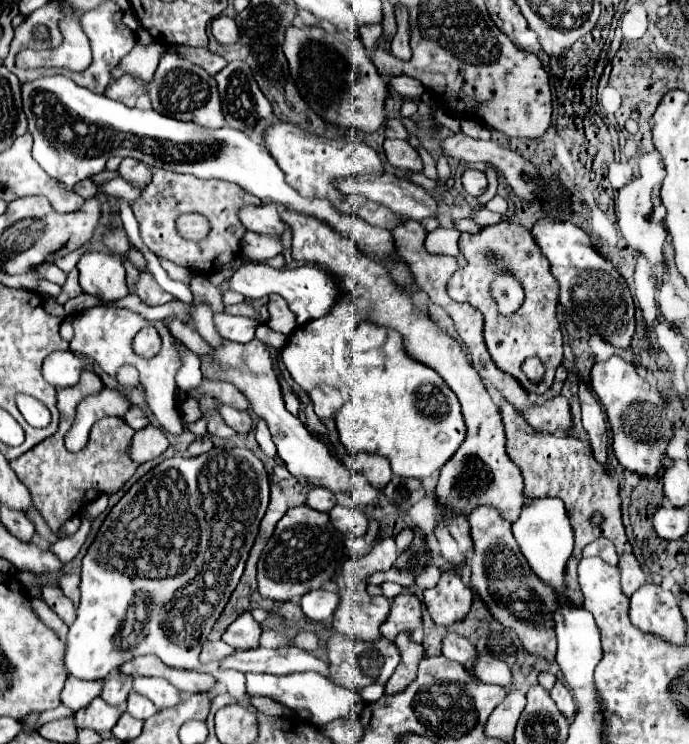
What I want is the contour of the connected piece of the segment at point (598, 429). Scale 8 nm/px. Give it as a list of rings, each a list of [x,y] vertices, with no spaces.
[[[579,377],[579,401],[583,407],[583,427],[589,433],[589,441],[593,445],[593,455],[597,461],[607,465],[607,425],[605,425],[605,415],[599,405],[599,401],[591,395],[587,389],[585,381]]]

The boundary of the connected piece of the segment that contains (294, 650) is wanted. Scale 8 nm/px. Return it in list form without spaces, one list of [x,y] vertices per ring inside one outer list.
[[[281,647],[281,649],[247,649],[235,651],[221,661],[223,669],[235,669],[241,673],[271,673],[271,675],[287,675],[287,673],[303,673],[317,671],[325,677],[333,675],[333,669],[327,661],[317,659],[313,653],[307,653],[299,647]]]

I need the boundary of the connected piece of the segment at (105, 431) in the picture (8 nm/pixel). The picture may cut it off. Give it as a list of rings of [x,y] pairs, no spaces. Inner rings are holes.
[[[83,371],[75,387],[67,387],[57,393],[57,409],[61,415],[57,433],[49,439],[43,439],[43,443],[37,443],[31,451],[9,463],[19,481],[31,491],[35,499],[35,509],[41,513],[45,523],[59,539],[65,537],[61,527],[67,519],[79,515],[79,511],[101,493],[109,495],[119,491],[137,469],[137,463],[129,459],[129,455],[125,455],[135,431],[121,417],[105,417],[103,421],[95,423],[95,429],[89,435],[89,443],[79,453],[69,453],[63,445],[63,435],[69,431],[71,421],[75,419],[75,407],[81,399],[97,393],[99,389],[103,389],[101,379],[93,371]]]

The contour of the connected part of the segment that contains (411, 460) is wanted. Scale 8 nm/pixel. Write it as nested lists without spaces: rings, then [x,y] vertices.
[[[361,323],[337,353],[333,389],[341,393],[343,407],[335,423],[346,452],[383,455],[397,477],[427,479],[439,471],[467,435],[459,401],[447,383],[429,367],[407,359],[399,347],[399,335],[387,331],[387,327]]]

